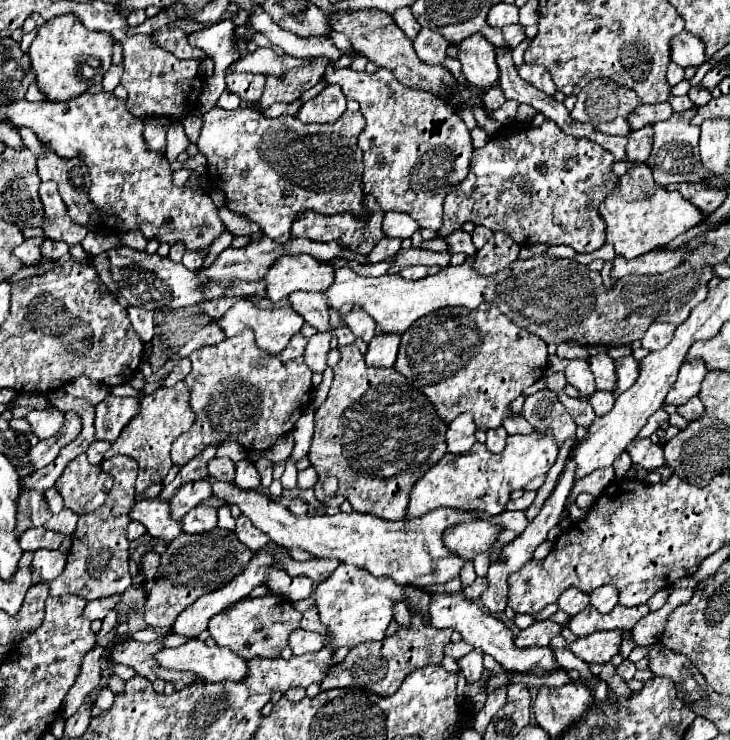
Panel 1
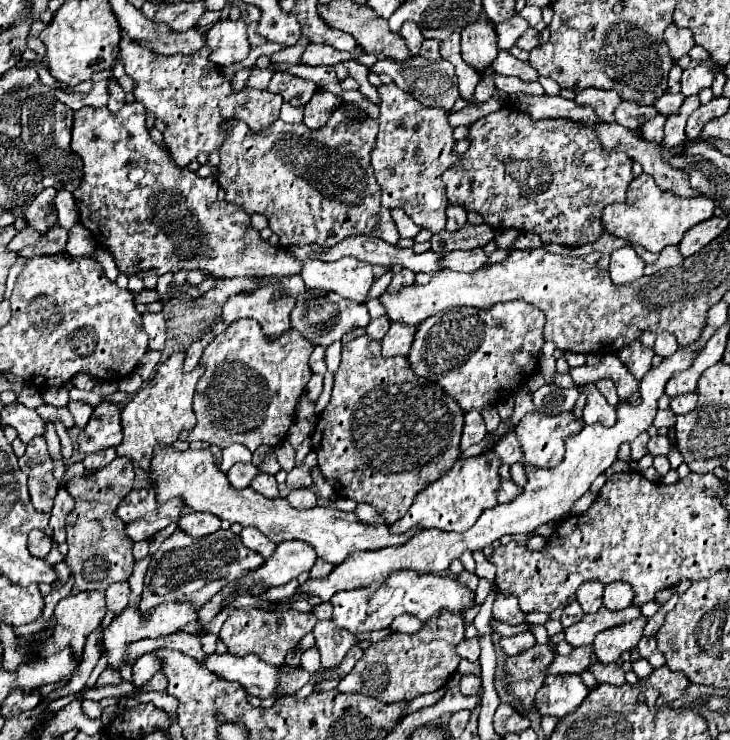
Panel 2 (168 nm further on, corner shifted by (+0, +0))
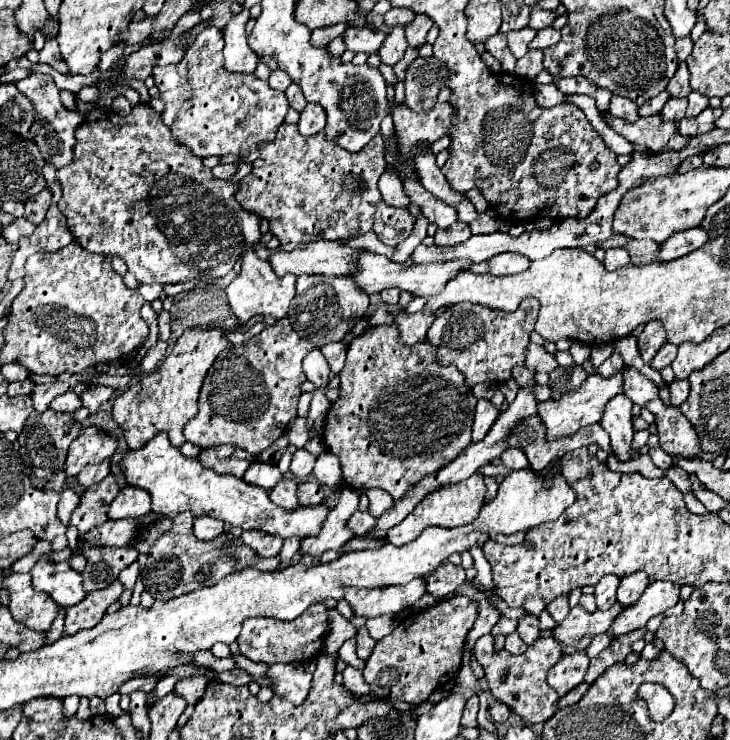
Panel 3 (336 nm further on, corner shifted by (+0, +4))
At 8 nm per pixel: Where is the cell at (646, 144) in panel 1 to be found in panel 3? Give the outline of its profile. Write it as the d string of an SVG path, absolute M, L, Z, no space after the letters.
M670 98L666 102L666 106L662 108L662 116L666 120L682 120L686 116L686 108L688 108L688 98Z

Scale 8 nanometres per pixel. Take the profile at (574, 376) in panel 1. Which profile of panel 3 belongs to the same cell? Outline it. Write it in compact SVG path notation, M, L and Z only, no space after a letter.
M624 394L612 398L604 410L600 426L610 434L612 452L618 460L628 462L632 454L632 440L634 440L634 426L632 426L632 402Z

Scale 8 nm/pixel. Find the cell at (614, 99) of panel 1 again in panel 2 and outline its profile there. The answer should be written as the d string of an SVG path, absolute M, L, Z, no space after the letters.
M586 88L586 90L576 92L574 102L578 102L580 106L594 108L594 112L598 112L598 118L602 118L602 122L616 122L614 110L622 104L622 98L612 90Z

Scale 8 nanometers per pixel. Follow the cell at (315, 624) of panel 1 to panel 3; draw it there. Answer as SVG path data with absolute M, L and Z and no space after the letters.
M348 666L342 674L344 674L344 688L346 688L346 690L350 690L350 692L354 692L354 694L362 694L362 696L364 696L364 694L370 694L370 686L364 682L360 670Z

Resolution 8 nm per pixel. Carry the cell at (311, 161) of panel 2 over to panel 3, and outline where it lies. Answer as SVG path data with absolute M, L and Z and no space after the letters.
M282 124L276 140L264 144L260 152L252 174L240 182L236 200L246 212L270 222L282 250L290 252L314 240L350 240L366 232L374 232L388 246L398 246L412 234L410 210L388 206L378 190L378 178L386 170L380 134L358 154L350 154L326 140L324 132L305 137L296 124Z

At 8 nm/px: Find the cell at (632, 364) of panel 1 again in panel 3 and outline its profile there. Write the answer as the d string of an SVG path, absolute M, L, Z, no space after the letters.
M658 320L648 322L638 336L638 350L640 350L642 360L648 364L654 358L654 354L662 348L664 342L666 342L666 330L664 330L662 322L658 322Z

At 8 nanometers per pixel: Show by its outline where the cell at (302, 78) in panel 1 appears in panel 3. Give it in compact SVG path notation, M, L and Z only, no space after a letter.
M290 84L290 88L286 90L286 96L288 96L288 102L290 102L290 106L292 106L294 110L298 110L298 112L300 112L302 108L306 108L306 104L308 104L298 84Z

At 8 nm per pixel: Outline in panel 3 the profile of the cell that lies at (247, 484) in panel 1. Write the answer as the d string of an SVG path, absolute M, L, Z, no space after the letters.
M282 480L278 482L272 492L270 492L270 500L278 506L282 506L284 510L296 510L300 506L298 498L296 498L296 482L294 480Z

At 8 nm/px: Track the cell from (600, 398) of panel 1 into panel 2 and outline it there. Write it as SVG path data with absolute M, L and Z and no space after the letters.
M608 378L598 380L596 386L598 386L600 394L602 394L602 396L612 404L612 406L616 406L616 404L620 402L620 398L618 398L618 394L616 394L616 388L614 388L614 382L612 382L612 380L608 380Z

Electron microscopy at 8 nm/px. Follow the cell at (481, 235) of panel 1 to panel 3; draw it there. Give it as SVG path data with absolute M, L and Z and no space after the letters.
M454 222L454 226L450 226L448 230L438 228L438 232L434 234L434 242L436 246L456 246L466 242L470 236L470 228L464 222Z

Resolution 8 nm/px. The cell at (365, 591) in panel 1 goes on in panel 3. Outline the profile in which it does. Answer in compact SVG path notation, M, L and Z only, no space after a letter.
M422 578L412 580L406 586L384 586L384 588L350 588L346 590L346 602L352 606L356 616L376 618L384 614L398 614L410 608L426 592Z

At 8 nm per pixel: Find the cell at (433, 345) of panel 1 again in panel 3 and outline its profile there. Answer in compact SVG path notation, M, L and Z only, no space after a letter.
M524 298L516 312L492 310L478 304L456 304L440 312L428 330L426 342L438 348L438 364L456 366L464 376L468 386L480 382L506 382L514 366L524 364L526 346L530 342L530 332L534 330L540 304L536 298Z

